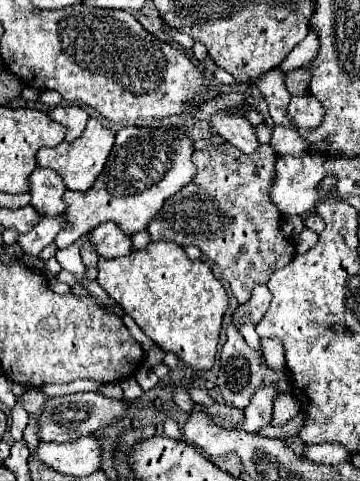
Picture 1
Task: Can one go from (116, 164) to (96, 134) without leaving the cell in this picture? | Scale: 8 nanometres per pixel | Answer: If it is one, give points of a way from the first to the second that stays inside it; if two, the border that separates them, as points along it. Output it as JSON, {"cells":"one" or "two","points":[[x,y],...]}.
{"cells":"two","points":[[68,190],[86,191],[91,189],[97,177],[103,172],[103,167],[105,167],[115,144],[116,134]]}

